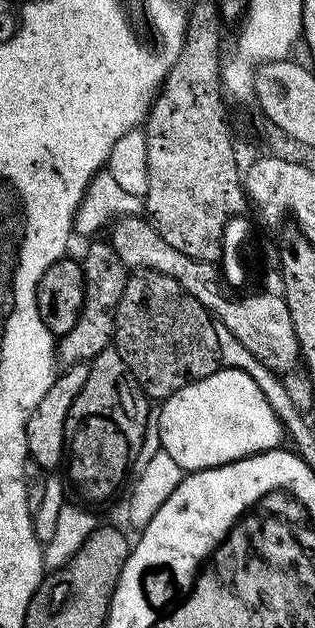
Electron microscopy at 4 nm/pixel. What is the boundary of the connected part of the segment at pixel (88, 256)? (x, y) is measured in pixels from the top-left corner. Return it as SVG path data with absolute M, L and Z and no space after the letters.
M108 242L94 244L83 256L80 256L86 293L80 314L76 318L76 326L68 334L64 334L56 344L56 360L63 369L73 364L86 364L96 358L105 348L111 347L114 338L114 319L116 306L120 306L120 294L124 294L128 269L116 254L116 250Z

